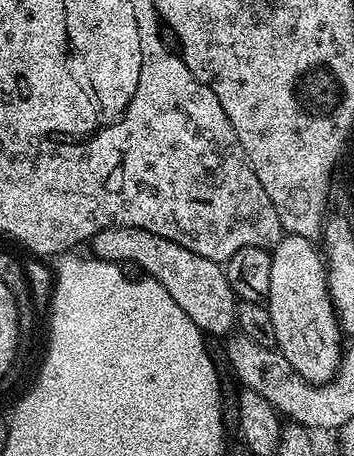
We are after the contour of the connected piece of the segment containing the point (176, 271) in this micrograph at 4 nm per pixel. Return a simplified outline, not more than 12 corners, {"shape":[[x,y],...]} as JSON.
{"shape":[[109,226],[94,259],[144,268],[208,337],[236,327],[224,265],[153,230]]}

